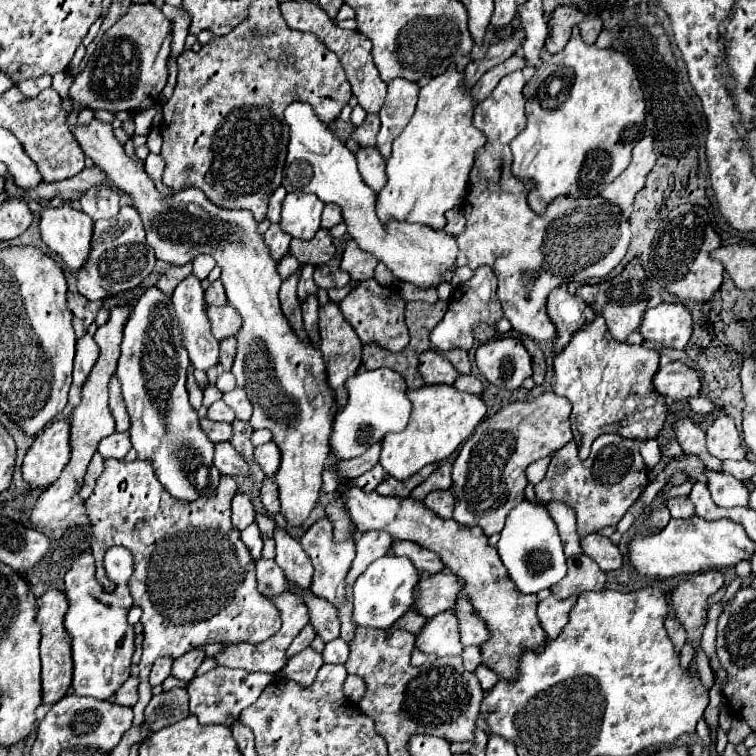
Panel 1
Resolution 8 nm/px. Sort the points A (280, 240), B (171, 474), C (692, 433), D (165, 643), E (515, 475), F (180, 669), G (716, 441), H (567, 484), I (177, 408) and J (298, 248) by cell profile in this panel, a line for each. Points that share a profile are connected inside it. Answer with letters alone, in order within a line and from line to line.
A
B I
C
D
E
F
G
H
J

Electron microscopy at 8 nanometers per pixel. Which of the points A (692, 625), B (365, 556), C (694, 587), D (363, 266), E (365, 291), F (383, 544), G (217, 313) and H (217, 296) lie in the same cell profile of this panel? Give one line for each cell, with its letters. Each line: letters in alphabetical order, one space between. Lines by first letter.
A C
B F
D
E
G
H

